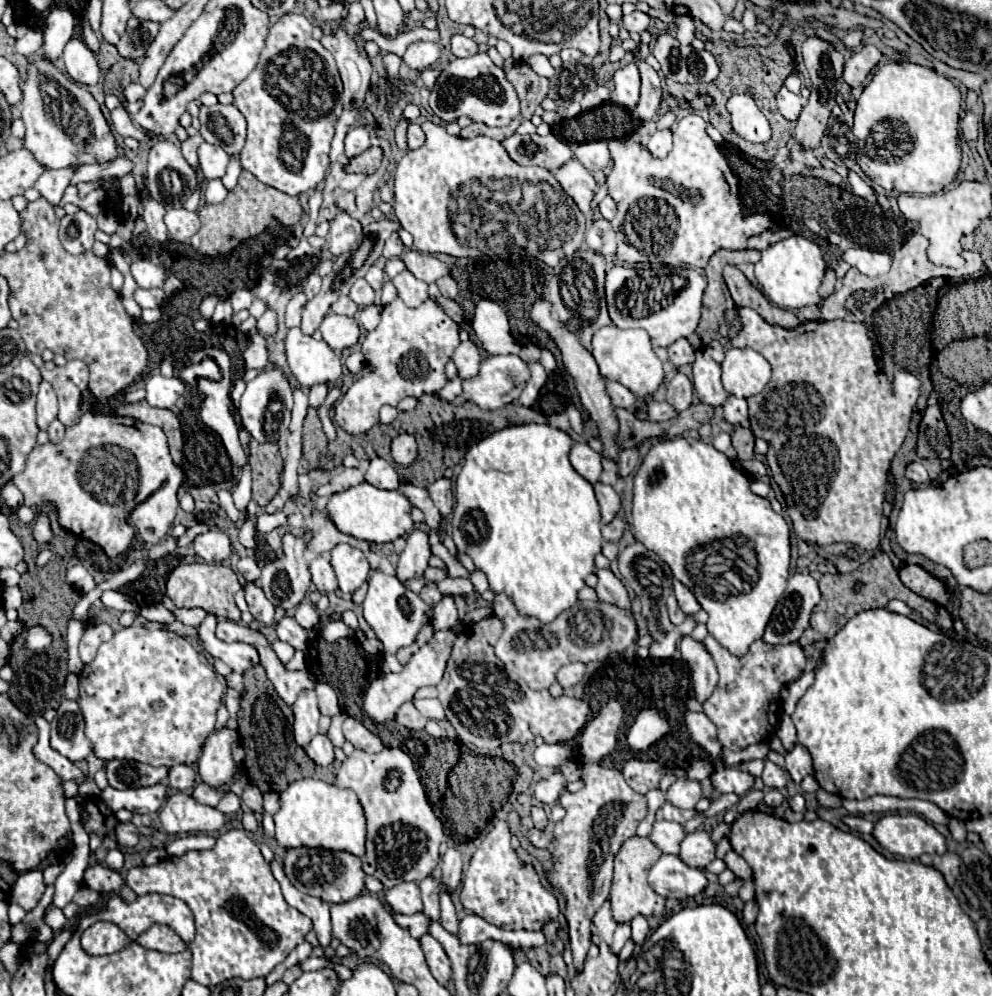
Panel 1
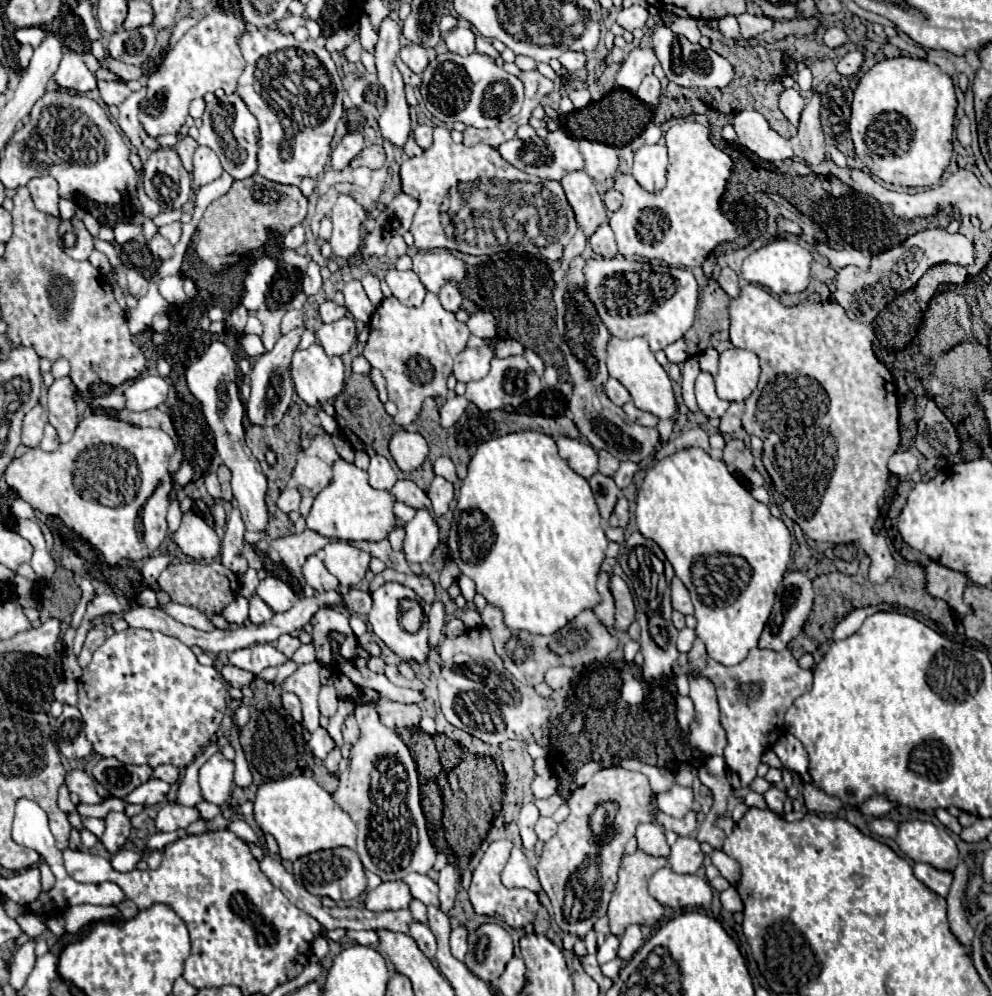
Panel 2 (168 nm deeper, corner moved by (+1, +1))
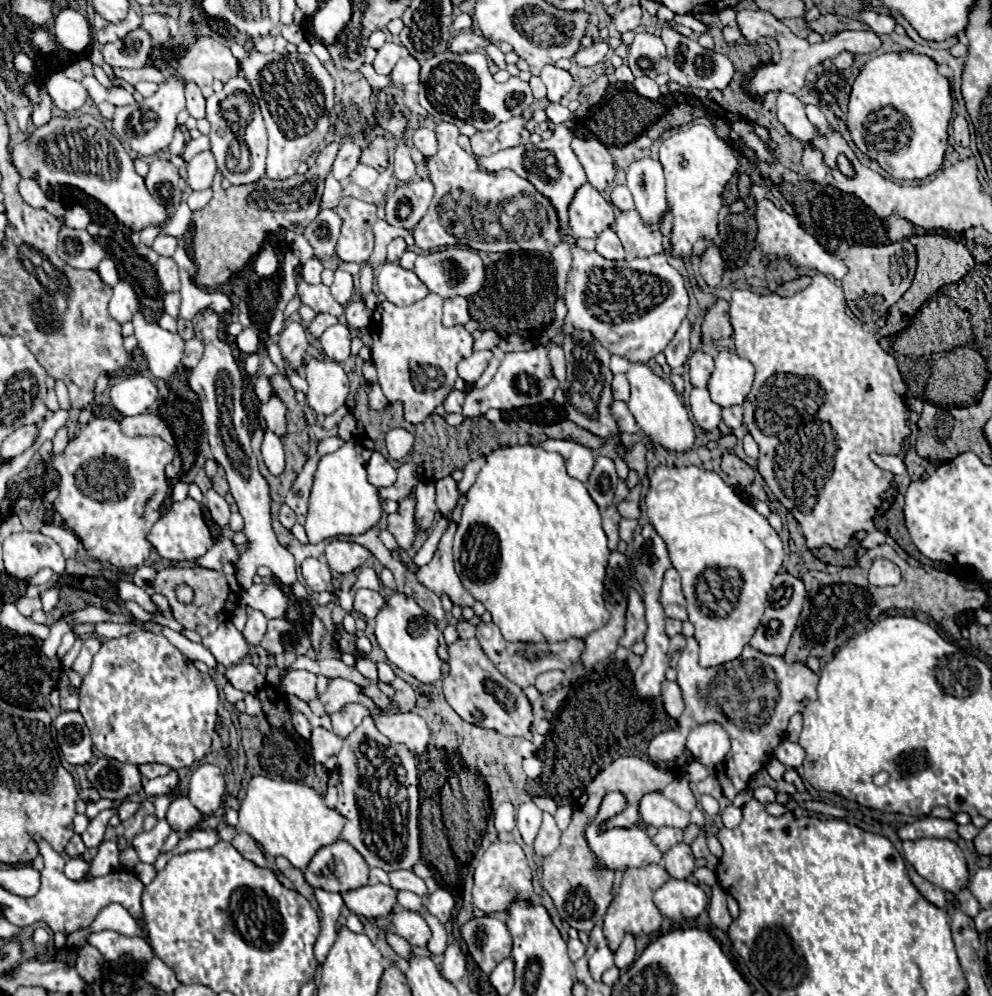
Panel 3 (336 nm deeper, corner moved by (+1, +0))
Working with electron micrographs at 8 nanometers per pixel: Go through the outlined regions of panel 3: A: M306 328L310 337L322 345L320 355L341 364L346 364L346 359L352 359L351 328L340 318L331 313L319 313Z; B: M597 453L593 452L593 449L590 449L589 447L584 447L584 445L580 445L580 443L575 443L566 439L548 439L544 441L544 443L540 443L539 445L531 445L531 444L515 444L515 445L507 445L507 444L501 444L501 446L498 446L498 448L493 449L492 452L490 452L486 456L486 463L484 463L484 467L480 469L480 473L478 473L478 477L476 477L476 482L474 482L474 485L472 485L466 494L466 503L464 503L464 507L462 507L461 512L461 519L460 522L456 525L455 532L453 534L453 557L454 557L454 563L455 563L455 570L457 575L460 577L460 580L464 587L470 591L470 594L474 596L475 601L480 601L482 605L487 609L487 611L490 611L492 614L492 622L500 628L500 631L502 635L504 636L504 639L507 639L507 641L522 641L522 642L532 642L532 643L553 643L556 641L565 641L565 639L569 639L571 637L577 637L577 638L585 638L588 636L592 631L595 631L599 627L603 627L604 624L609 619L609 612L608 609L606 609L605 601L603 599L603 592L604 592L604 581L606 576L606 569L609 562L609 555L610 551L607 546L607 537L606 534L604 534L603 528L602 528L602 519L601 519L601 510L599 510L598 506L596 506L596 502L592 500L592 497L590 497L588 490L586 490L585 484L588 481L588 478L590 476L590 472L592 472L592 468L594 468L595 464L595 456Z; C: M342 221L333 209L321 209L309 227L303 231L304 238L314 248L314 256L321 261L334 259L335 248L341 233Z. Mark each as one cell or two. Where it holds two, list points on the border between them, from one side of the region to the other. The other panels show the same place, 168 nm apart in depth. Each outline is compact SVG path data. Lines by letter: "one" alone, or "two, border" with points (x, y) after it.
A: two, border (340, 319), (336, 324), (328, 326), (316, 339)
B: two, border (538, 446), (558, 453), (563, 459), (566, 471), (585, 483)
C: one

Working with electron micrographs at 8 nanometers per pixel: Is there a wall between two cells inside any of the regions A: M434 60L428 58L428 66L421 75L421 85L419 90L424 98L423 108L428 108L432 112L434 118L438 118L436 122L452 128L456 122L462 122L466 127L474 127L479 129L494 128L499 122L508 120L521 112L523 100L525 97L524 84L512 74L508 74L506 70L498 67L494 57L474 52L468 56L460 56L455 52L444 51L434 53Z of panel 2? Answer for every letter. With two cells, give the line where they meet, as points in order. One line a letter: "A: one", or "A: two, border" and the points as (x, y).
A: one

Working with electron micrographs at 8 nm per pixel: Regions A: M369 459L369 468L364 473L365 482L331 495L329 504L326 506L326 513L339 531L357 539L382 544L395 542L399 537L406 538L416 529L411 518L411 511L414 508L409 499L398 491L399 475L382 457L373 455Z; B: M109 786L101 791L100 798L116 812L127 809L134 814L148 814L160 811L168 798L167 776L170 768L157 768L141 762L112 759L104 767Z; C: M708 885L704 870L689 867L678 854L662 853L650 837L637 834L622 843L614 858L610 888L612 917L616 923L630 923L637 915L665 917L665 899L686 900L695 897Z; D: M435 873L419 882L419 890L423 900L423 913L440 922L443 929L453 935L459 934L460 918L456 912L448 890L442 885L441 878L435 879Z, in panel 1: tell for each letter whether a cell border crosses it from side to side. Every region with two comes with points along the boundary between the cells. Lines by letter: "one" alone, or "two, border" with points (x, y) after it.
A: two, border (365, 482), (378, 488), (397, 490)
B: two, border (165, 783), (159, 782), (147, 786), (121, 789), (109, 786)
C: two, border (662, 853), (650, 866), (647, 881), (656, 892), (666, 897)
D: two, border (444, 888), (439, 895), (440, 921)

